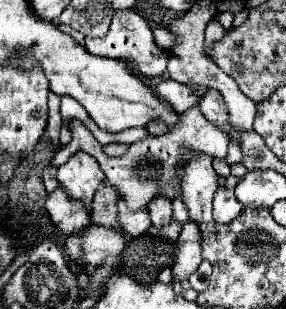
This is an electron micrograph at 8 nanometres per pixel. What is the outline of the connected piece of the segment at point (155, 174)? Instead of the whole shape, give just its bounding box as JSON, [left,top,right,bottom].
[51,108,229,210]

